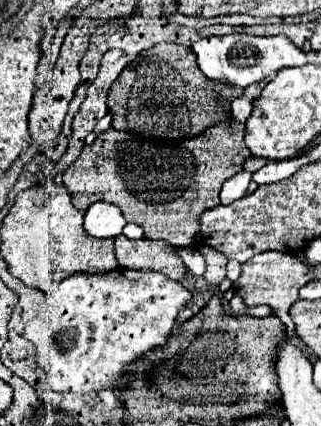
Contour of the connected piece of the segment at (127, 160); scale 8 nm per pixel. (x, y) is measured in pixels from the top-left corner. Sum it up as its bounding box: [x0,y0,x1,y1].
[63,120,251,248]

